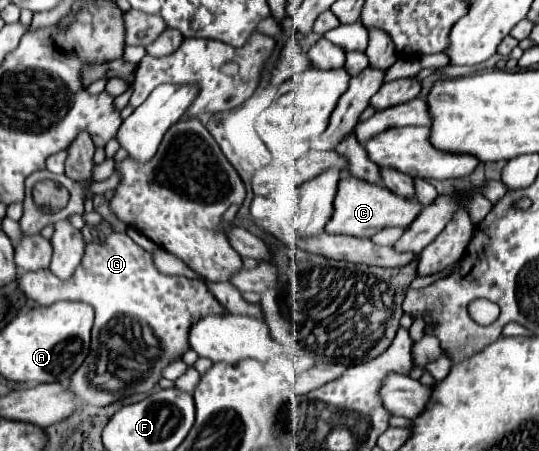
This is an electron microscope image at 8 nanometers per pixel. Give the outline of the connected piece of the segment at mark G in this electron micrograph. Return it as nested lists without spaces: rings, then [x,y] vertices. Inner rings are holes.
[[[112,233],[104,239],[102,245],[88,243],[86,253],[78,269],[68,281],[60,281],[48,269],[36,273],[22,273],[16,279],[16,289],[28,299],[36,301],[42,307],[54,305],[56,301],[82,301],[94,307],[94,327],[92,327],[92,347],[86,361],[70,379],[70,389],[82,403],[90,403],[96,407],[106,407],[126,395],[150,393],[152,387],[162,377],[160,371],[182,357],[188,345],[188,329],[198,317],[206,313],[224,313],[224,307],[208,293],[204,281],[164,275],[156,269],[154,259],[142,247],[138,247],[126,233]]]

